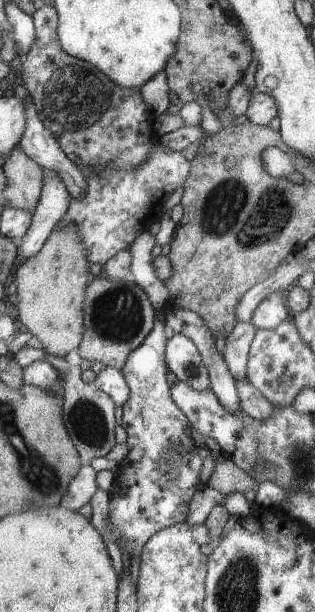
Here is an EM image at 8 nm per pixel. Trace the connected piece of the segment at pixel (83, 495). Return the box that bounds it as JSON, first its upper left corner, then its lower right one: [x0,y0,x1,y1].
[60,465,97,510]

